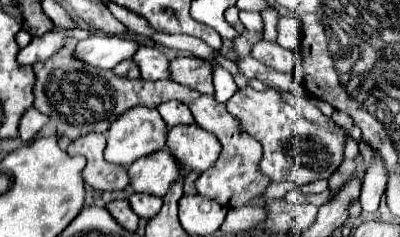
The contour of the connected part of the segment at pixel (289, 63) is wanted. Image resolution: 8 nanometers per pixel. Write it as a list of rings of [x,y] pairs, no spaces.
[[[266,38],[254,42],[250,54],[258,62],[262,62],[264,66],[270,66],[270,68],[274,68],[278,72],[292,72],[294,64],[296,64],[294,52],[278,46],[278,42],[268,42]]]

